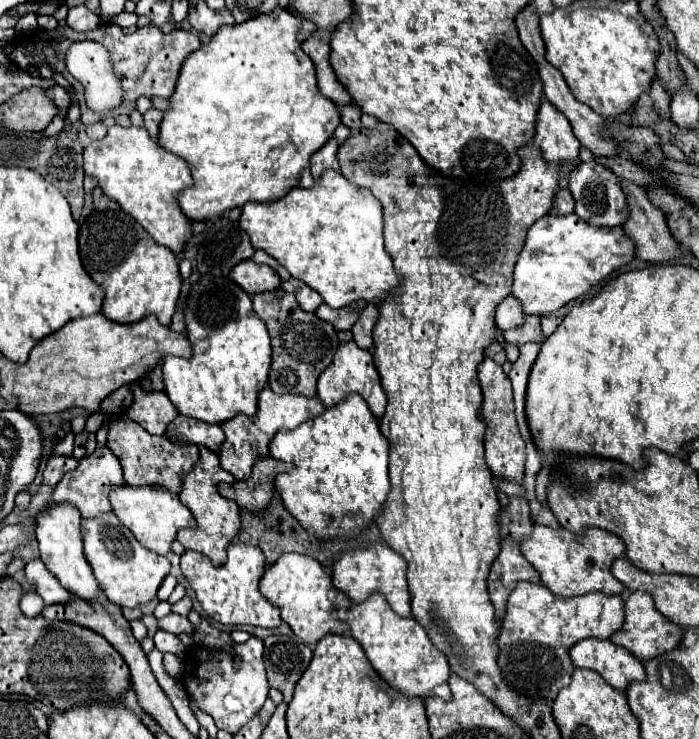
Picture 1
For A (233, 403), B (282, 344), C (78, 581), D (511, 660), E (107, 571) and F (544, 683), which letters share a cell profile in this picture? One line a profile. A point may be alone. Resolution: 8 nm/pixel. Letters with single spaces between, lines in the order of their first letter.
A
B
C
D F
E

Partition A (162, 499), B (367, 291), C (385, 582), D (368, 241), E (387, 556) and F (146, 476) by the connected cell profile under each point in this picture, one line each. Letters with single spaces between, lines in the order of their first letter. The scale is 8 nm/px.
A
B D
C E
F

